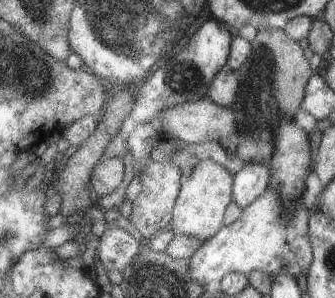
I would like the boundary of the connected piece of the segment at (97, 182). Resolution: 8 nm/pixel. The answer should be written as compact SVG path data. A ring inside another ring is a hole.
M106 157L98 163L98 167L92 173L92 187L98 195L108 195L112 191L116 191L126 173L124 173L124 159L126 157Z

